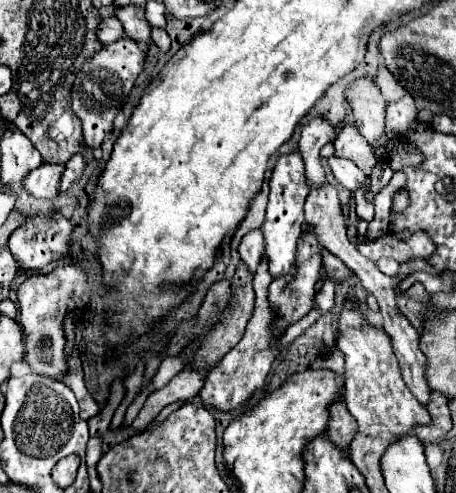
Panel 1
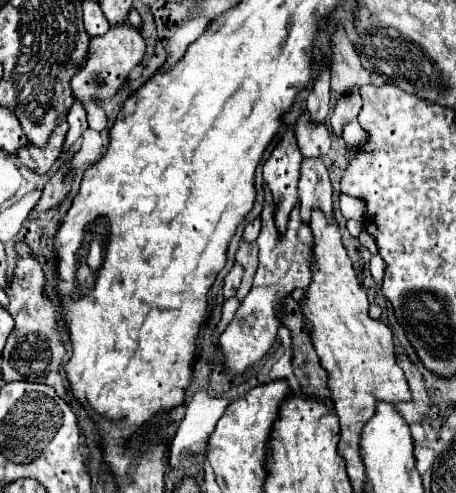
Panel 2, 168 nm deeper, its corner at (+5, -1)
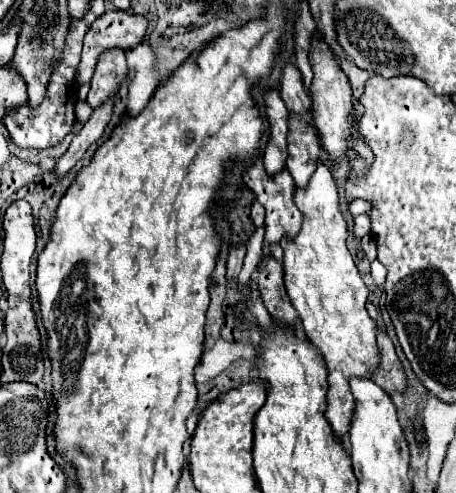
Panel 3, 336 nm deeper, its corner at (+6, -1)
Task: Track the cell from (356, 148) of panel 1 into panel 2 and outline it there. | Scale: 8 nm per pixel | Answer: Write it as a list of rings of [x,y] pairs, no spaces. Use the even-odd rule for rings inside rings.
[[[354,89],[354,93],[350,93],[350,97],[336,97],[336,105],[334,105],[334,113],[330,117],[330,125],[332,131],[336,135],[342,135],[342,127],[346,121],[358,117],[362,109],[362,99],[360,99],[360,91]]]

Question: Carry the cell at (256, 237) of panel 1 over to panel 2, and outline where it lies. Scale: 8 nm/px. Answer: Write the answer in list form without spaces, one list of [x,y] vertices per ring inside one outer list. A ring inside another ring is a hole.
[[[260,217],[254,219],[254,221],[250,221],[250,223],[244,227],[244,235],[242,235],[242,239],[248,241],[248,243],[252,243],[252,241],[256,241],[258,233],[260,233]]]

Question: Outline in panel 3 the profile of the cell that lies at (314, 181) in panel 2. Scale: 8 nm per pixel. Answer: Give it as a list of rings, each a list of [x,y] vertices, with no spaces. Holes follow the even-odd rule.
[[[291,115],[289,125],[289,161],[287,171],[291,173],[295,185],[299,189],[305,189],[309,183],[309,177],[317,169],[317,161],[321,157],[321,145],[317,141],[315,129],[307,127],[301,117]]]

